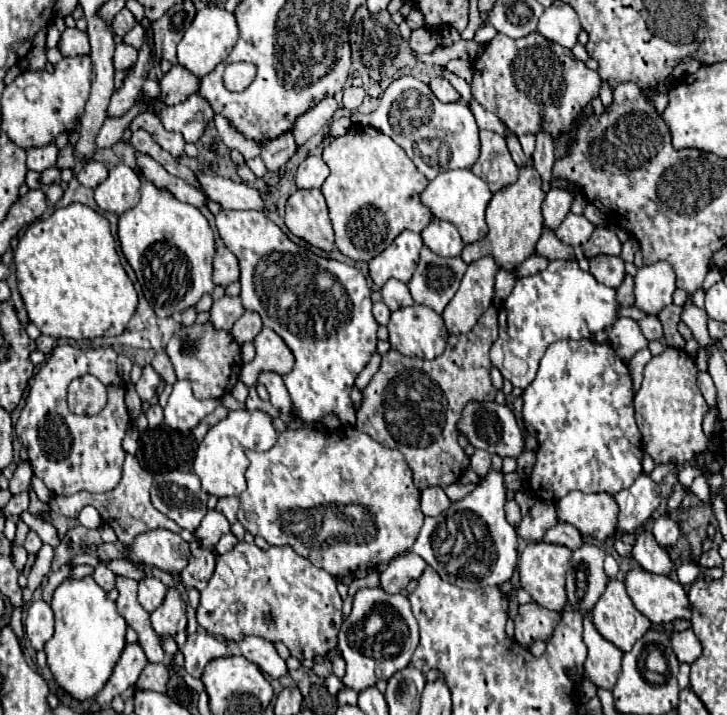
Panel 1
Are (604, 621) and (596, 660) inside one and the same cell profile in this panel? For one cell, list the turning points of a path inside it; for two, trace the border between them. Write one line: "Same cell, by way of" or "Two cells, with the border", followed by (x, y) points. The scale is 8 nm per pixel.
Two cells, with the border (590, 612), (593, 625), (597, 628), (597, 631), (607, 641), (613, 643), (615, 647), (618, 647), (625, 653)

